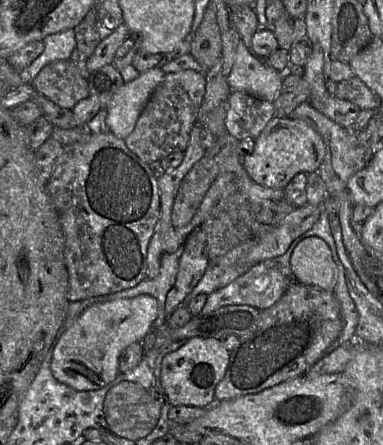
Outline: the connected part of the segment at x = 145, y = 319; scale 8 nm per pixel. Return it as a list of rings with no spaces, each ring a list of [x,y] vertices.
[[[147,294],[95,303],[86,308],[57,341],[51,360],[53,376],[77,390],[99,390],[119,374],[119,356],[131,343],[142,342],[157,318],[158,302]]]

